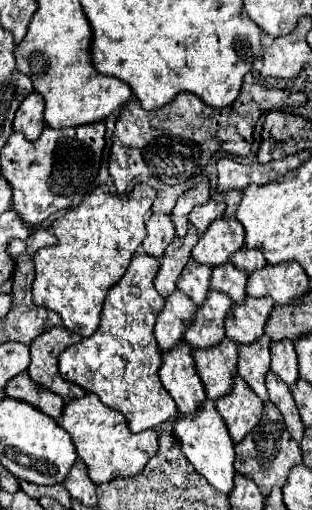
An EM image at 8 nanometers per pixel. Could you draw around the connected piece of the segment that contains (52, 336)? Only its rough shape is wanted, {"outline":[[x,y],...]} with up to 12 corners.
{"outline":[[64,326],[30,342],[28,374],[64,400],[86,396],[58,372],[60,352],[80,340]]}

